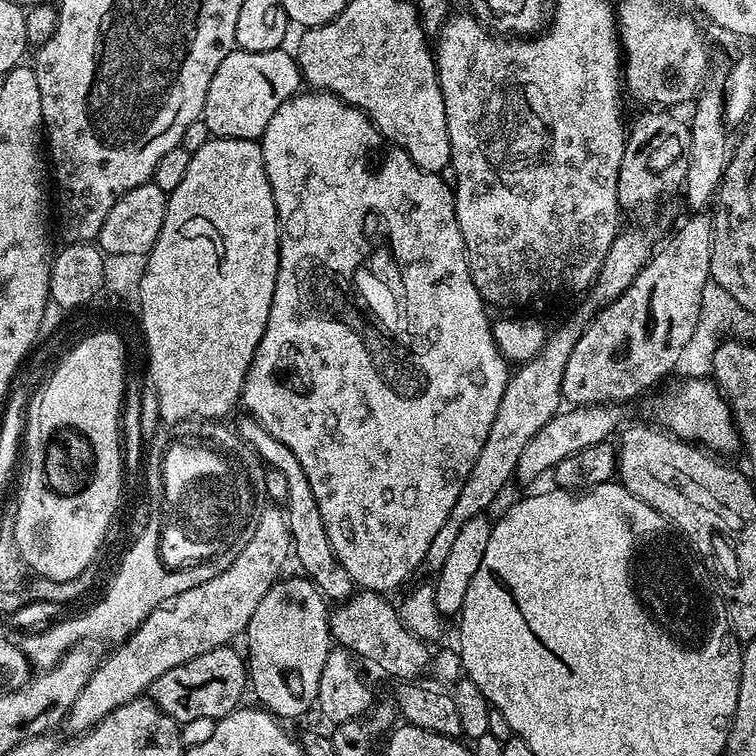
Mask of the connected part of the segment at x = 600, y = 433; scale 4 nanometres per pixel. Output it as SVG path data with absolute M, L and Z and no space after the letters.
M586 404L572 406L567 410L557 412L554 418L550 418L550 422L546 422L546 426L542 426L542 430L538 430L538 434L534 434L534 438L530 438L526 450L522 450L522 458L518 458L515 475L517 481L521 480L524 484L534 483L543 472L544 475L551 473L564 456L574 454L578 450L586 450L586 446L605 443L611 437L608 435L621 427L621 409L616 406Z

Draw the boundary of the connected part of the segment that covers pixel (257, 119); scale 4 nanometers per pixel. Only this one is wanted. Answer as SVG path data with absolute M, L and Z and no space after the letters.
M284 48L265 52L234 50L222 58L222 66L218 66L214 78L210 78L202 118L213 137L259 141L278 106L297 95L301 88L300 65L291 51Z

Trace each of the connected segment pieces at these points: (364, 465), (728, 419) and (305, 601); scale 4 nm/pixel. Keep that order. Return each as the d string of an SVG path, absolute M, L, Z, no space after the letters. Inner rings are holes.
M362 115L360 120L334 120L334 138L328 144L259 145L266 174L270 178L276 213L280 219L280 265L270 306L270 318L244 379L242 404L243 407L248 407L245 408L247 415L259 420L265 430L278 438L278 442L290 446L294 458L302 462L302 470L306 470L306 478L310 478L310 486L314 490L314 498L318 502L318 511L322 514L330 546L338 562L346 566L346 574L350 574L353 585L360 590L388 594L391 588L398 587L412 571L415 573L419 569L426 558L426 550L430 550L430 542L434 542L434 534L442 530L442 522L446 522L450 510L454 510L454 502L458 502L458 494L462 494L462 486L467 482L470 470L474 470L478 454L482 454L486 434L490 434L490 426L494 426L498 402L502 402L502 394L508 385L510 364L495 342L493 321L488 320L489 309L472 281L472 266L468 262L468 252L464 248L462 230L456 217L454 188L449 181L447 184L443 180L443 175L422 170L412 161L410 154L406 154L406 150L385 140L372 120L369 117L362 118ZM368 220L377 220L380 223L380 228L388 239L386 244L390 255L404 272L400 282L403 297L412 302L408 332L406 338L402 339L404 348L402 352L394 352L394 356L390 356L388 350L378 352L380 342L364 326L363 311L332 312L332 308L348 308L352 303L357 303L358 296L349 281L352 279L352 271L360 268L374 252L374 243L368 237ZM284 379L288 379L288 384L280 384Z
M676 378L656 400L656 416L661 425L680 440L695 442L713 454L732 452L741 447L732 411L724 400L720 387L711 378Z
M300 574L295 575L289 580L277 580L275 586L266 590L266 598L258 602L258 610L254 610L254 618L250 618L246 629L246 663L251 695L256 695L261 700L257 701L277 718L304 716L311 708L313 711L318 701L318 686L322 682L322 666L326 666L326 658L334 647L331 619L328 614L329 601L311 580Z

